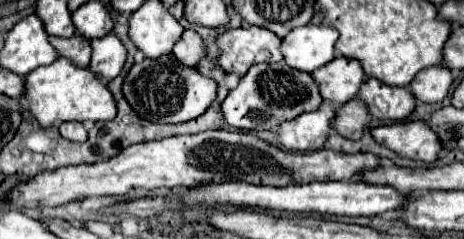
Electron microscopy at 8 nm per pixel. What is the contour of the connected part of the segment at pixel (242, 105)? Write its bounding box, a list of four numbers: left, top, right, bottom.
[220,61,322,131]

